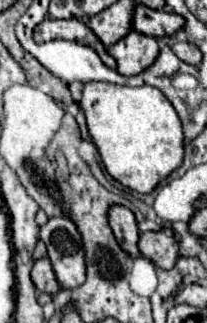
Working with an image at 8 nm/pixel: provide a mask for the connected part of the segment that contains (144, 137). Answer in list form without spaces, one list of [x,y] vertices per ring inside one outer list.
[[[92,81],[84,85],[78,105],[86,115],[88,133],[98,147],[106,171],[124,187],[152,193],[162,179],[182,165],[182,123],[172,103],[156,87],[124,87]]]

